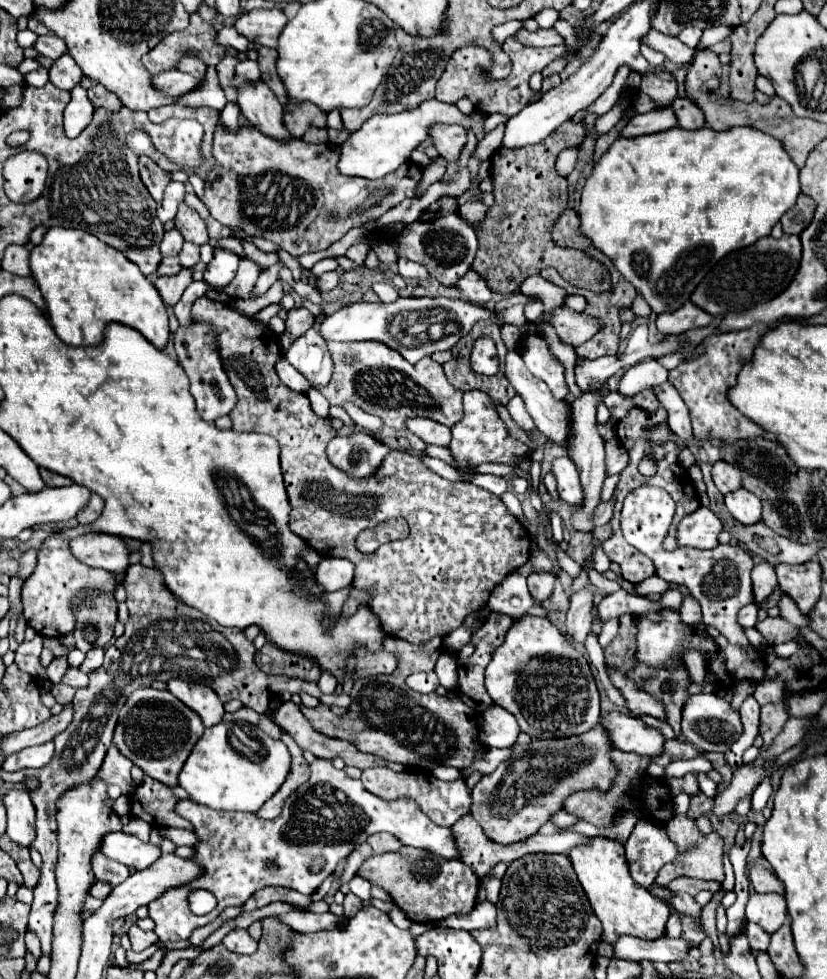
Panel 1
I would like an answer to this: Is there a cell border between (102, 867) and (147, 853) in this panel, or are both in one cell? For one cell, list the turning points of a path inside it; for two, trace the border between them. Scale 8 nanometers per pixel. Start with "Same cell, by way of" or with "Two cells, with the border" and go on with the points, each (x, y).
Two cells, with the border (99, 850), (109, 859), (119, 861), (119, 863), (123, 863), (123, 865), (129, 868)

